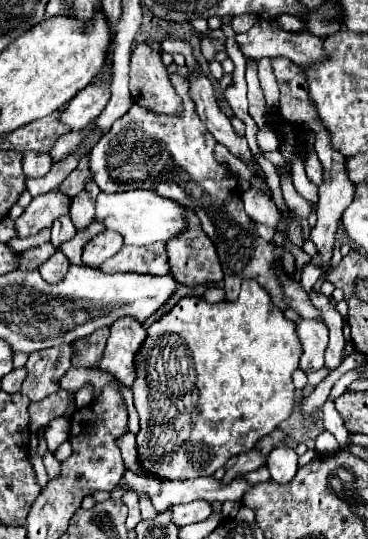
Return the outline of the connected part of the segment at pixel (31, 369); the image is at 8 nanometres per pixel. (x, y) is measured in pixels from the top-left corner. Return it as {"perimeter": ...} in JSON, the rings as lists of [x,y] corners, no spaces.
{"perimeter":[[[70,343],[58,345],[52,349],[42,349],[40,353],[30,353],[24,369],[26,381],[22,383],[20,393],[26,395],[32,403],[42,401],[44,397],[60,389],[62,375],[70,369]]]}

